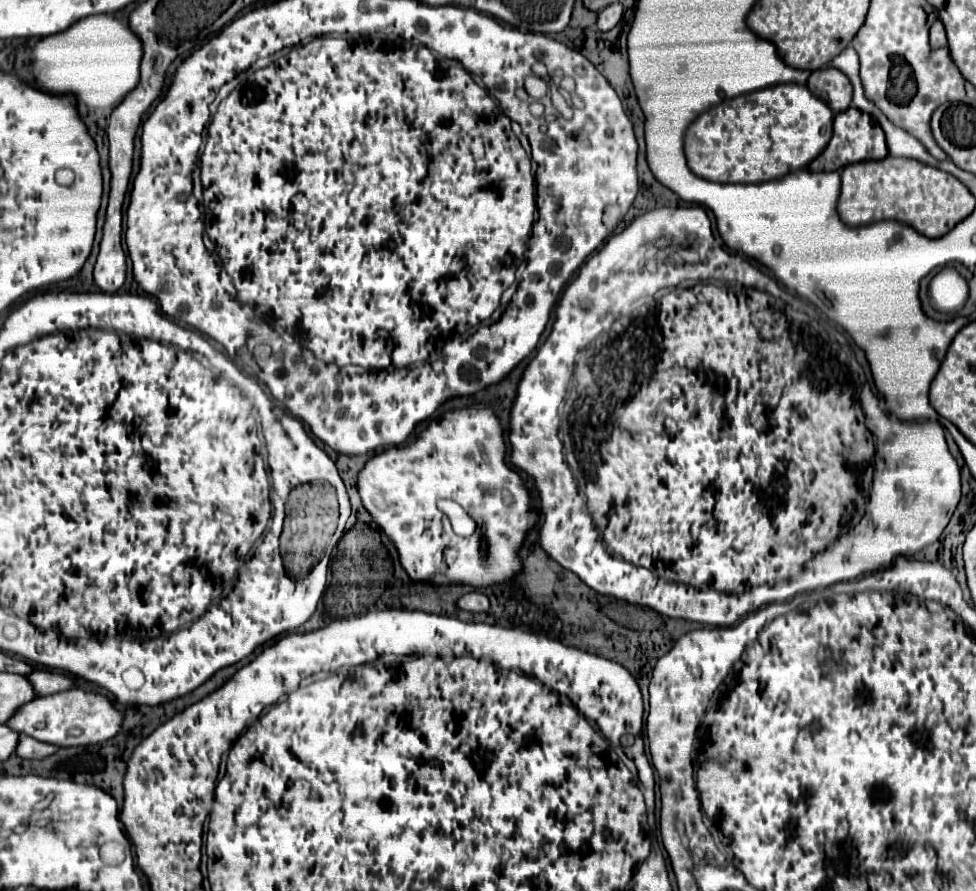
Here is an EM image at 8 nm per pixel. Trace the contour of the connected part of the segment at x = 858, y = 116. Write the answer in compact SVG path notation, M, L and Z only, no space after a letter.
M849 107L847 111L837 113L835 117L835 137L831 137L829 145L825 151L809 163L811 171L841 171L849 163L859 163L859 161L873 161L873 159L883 159L889 155L887 143L885 143L885 133L877 119L873 119L869 113L859 111L857 107Z

